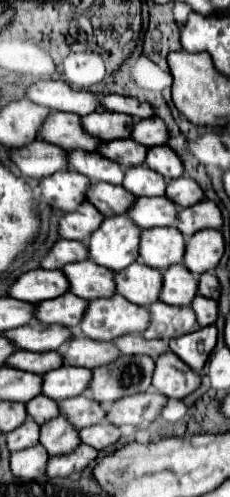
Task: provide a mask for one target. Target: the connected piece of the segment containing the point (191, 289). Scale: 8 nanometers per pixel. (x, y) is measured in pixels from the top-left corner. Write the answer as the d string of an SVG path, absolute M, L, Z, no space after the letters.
M184 264L170 266L164 272L164 286L160 292L160 300L172 306L188 306L198 294L198 280Z

